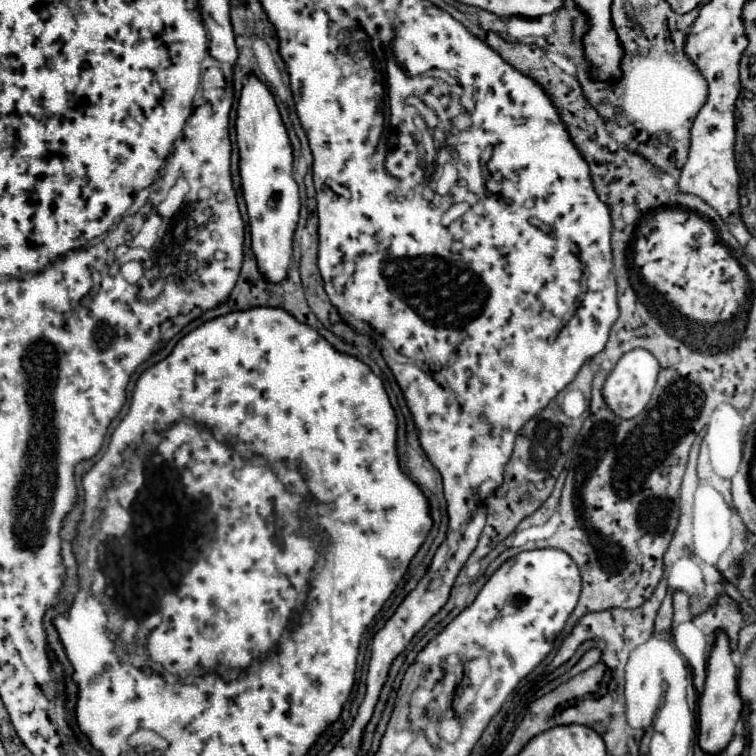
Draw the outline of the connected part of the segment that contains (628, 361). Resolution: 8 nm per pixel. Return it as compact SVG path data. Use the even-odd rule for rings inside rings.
M645 349L627 351L617 361L615 369L609 373L609 377L603 383L603 399L607 407L621 419L633 419L635 415L639 415L651 399L651 393L657 381L657 373L659 373L659 361L649 351Z

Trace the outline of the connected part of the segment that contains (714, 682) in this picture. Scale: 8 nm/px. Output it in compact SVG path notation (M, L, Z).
M719 631L707 665L705 691L699 699L699 747L703 749L705 755L719 755L719 751L725 751L725 747L731 743L735 735L735 725L741 715L741 707L743 703L737 693L737 669L731 659L729 641L727 635Z

